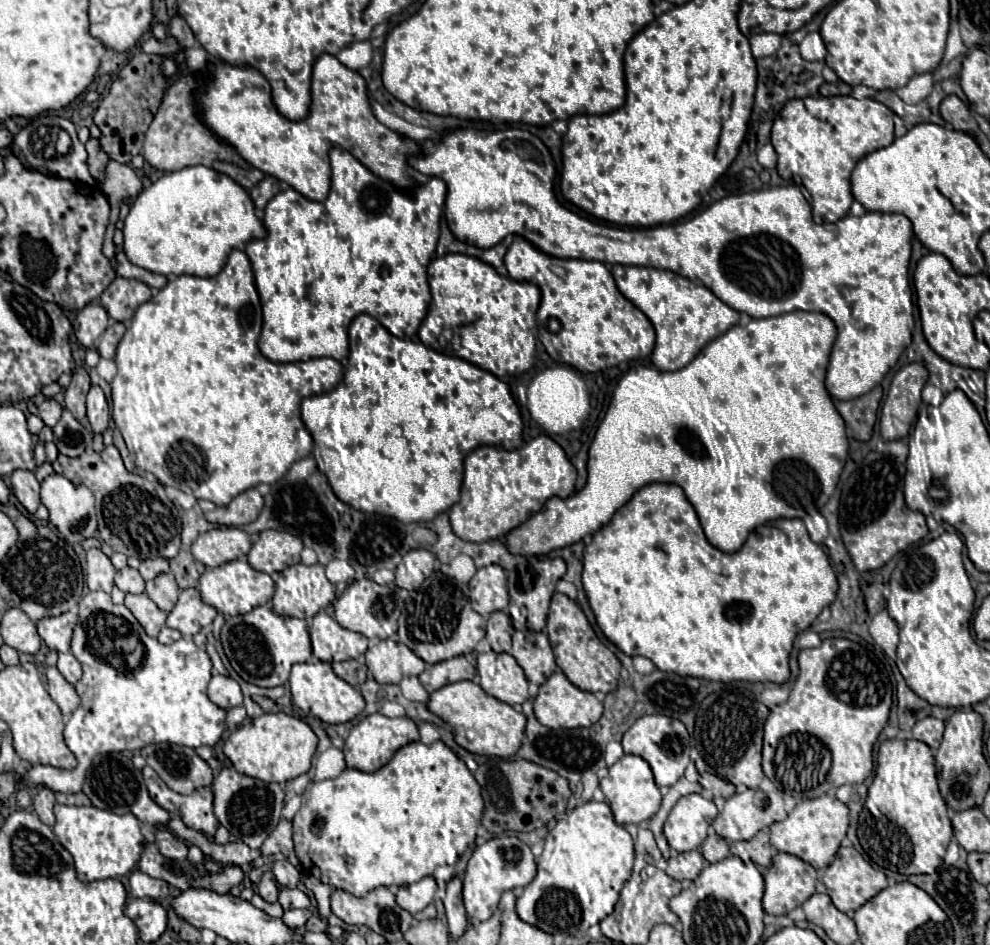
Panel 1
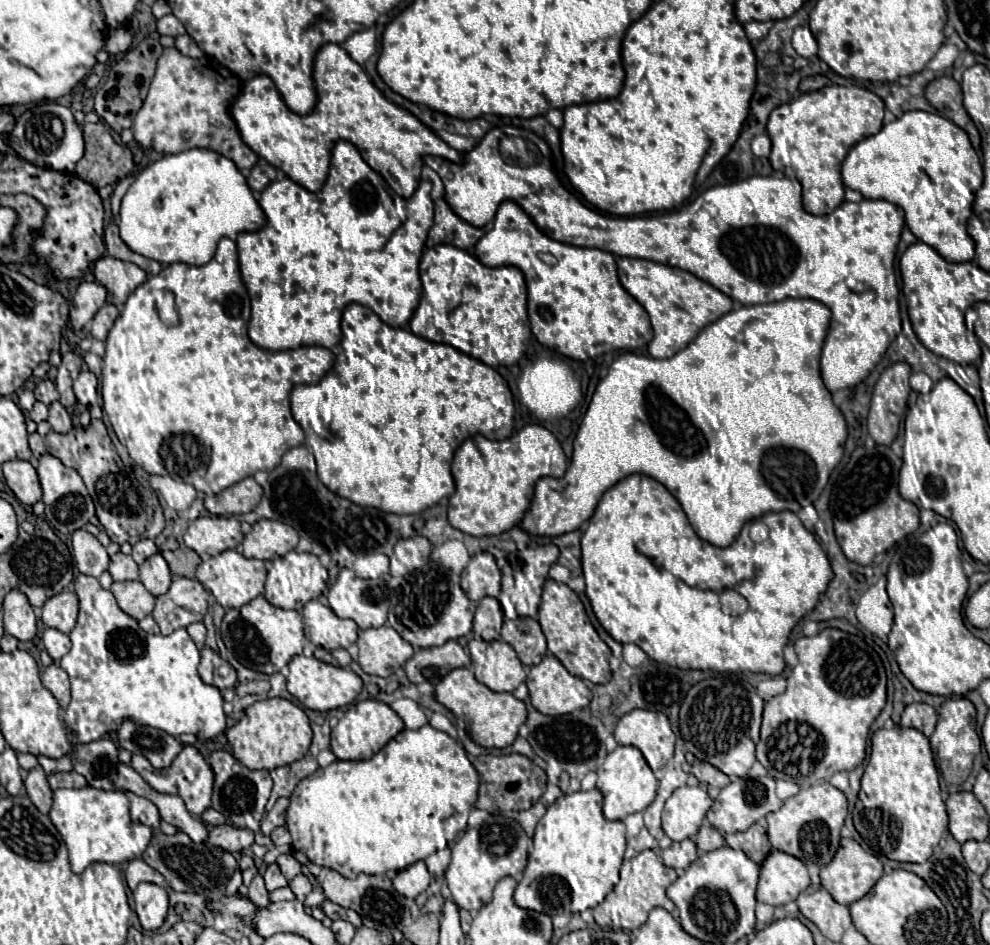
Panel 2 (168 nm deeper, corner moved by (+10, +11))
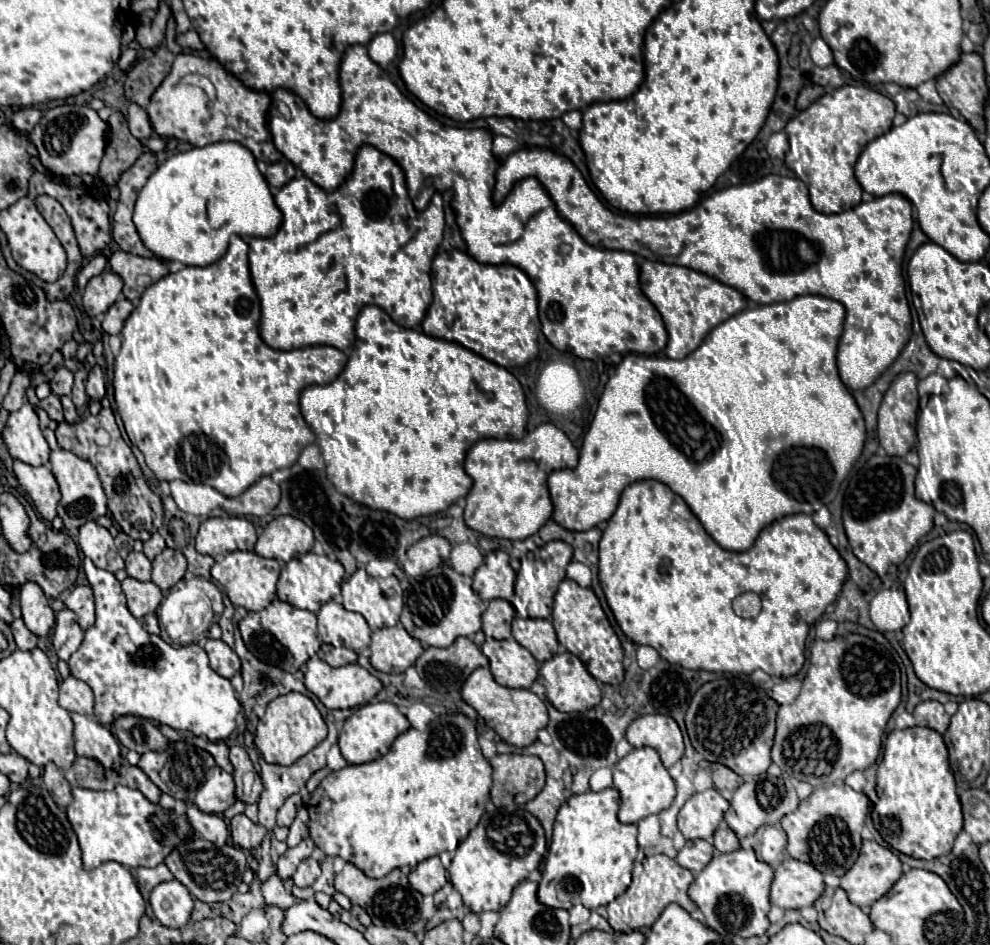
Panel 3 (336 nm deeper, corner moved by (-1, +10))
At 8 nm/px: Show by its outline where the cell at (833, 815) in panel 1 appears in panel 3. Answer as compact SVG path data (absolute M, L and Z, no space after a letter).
M848 785L818 787L800 803L800 807L782 819L788 833L788 853L792 859L814 865L820 873L842 877L856 861L862 847L862 827L868 815L868 797Z

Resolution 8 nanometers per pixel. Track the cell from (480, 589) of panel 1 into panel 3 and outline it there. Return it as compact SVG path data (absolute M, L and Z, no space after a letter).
M492 551L476 569L472 589L482 597L482 601L508 601L514 595L514 579L516 573L510 567L510 557L504 551Z

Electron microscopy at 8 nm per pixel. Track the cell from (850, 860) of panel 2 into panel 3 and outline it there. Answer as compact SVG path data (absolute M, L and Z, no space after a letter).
M864 841L860 857L840 879L840 887L848 893L848 899L854 905L868 909L874 901L890 891L900 875L902 863L898 855L876 841Z

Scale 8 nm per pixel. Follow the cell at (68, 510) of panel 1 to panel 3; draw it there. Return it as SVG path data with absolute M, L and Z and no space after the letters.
M58 449L58 451L50 453L50 465L52 465L52 473L60 485L60 491L62 491L62 501L58 503L58 517L64 521L64 527L68 531L74 531L74 529L82 527L86 521L106 515L106 495L104 495L102 483L98 479L98 473L90 465L90 461L84 461L70 451Z

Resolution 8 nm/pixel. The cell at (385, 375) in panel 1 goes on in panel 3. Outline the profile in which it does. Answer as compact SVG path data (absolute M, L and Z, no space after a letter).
M366 305L358 319L356 319L356 343L352 349L352 355L344 367L344 371L338 375L336 381L326 385L310 385L304 389L304 393L300 396L300 410L308 427L314 431L316 436L316 444L320 445L321 453L324 457L326 466L326 475L332 481L332 485L336 487L336 491L344 493L346 497L350 497L356 503L368 505L372 509L380 509L380 511L388 511L398 515L400 519L416 519L416 517L424 517L424 515L434 515L440 511L446 511L452 503L456 503L456 499L466 497L470 487L472 487L472 477L464 471L464 457L470 445L474 445L480 439L486 437L494 437L494 439L520 439L526 431L527 422L527 404L526 397L518 379L506 371L504 367L476 355L474 351L452 343L452 341L444 341L444 339L436 339L426 335L419 328L406 329L400 327L398 323L394 323L388 313L384 313L384 309L376 307L376 305Z

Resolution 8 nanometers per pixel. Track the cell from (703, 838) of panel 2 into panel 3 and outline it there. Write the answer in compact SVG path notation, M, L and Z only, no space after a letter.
M722 823L722 825L716 829L716 833L714 833L714 847L716 847L720 853L732 853L732 851L736 851L736 849L740 847L736 833L734 833L726 823Z

